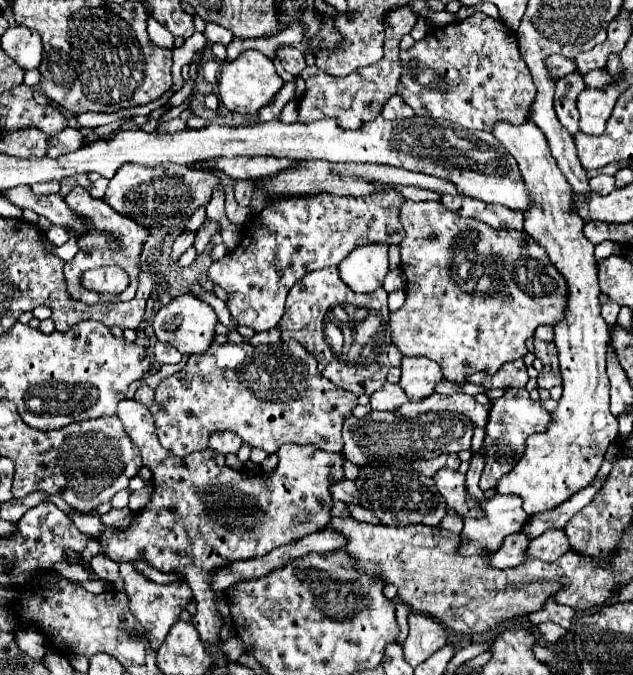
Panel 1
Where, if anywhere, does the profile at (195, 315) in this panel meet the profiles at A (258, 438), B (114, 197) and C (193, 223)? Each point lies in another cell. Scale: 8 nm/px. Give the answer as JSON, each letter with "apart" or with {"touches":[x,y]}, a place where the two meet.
{"A":{"touches":[204,351]},"B":"apart","C":"apart"}

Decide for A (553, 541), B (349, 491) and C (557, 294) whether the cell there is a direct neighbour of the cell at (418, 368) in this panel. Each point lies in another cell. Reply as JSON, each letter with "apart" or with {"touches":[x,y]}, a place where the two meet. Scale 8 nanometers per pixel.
{"A":"apart","B":"apart","C":{"touches":[428,358]}}

